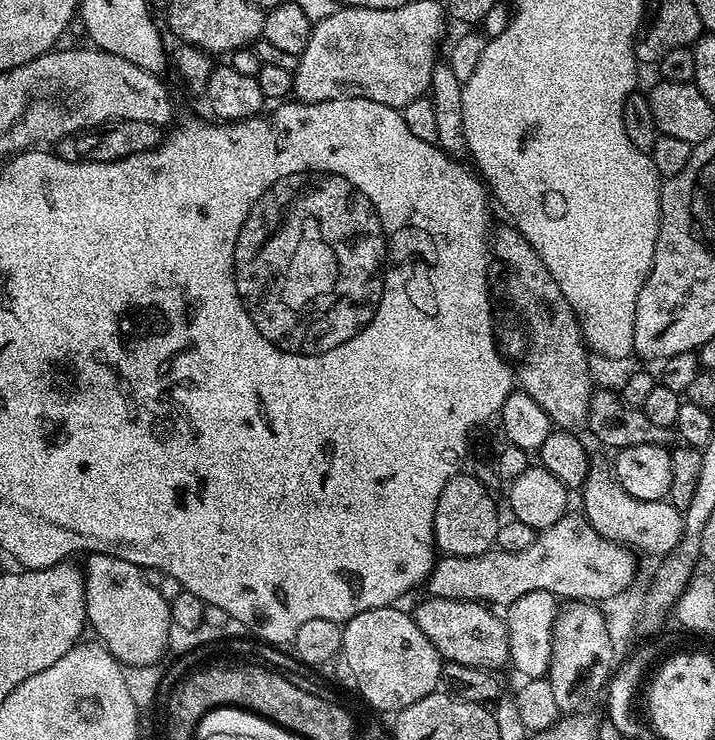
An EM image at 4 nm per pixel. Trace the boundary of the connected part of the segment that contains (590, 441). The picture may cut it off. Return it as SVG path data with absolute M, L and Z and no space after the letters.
M587 428L581 429L577 436L582 446L586 447L591 462L586 482L580 489L584 508L582 514L588 524L600 536L633 549L638 548L656 556L655 558L662 558L671 553L684 536L684 517L681 509L665 499L640 500L634 498L631 492L622 490L616 480L611 461L607 461L604 456L604 447L599 439Z

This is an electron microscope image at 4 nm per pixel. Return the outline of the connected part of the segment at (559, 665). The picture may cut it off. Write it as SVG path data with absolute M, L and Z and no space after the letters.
M573 601L564 607L557 613L552 631L551 666L546 678L553 687L561 715L577 715L587 711L590 702L607 687L616 664L616 648L597 605Z

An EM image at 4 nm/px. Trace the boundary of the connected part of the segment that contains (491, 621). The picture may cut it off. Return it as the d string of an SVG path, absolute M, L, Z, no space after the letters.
M428 596L417 606L414 611L414 619L418 630L430 638L430 642L438 650L441 661L449 664L461 664L464 667L474 667L489 670L499 670L498 668L508 668L510 661L508 658L508 635L503 619L499 615L495 616L493 609L487 603L478 600L447 600L437 596Z

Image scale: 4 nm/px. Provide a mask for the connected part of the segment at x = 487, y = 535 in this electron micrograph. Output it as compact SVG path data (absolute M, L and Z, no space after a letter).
M457 474L453 480L446 482L446 490L438 498L438 506L434 510L434 538L437 549L449 556L480 556L495 545L496 535L502 523L502 516L496 513L496 500L493 493L482 482L469 474Z

